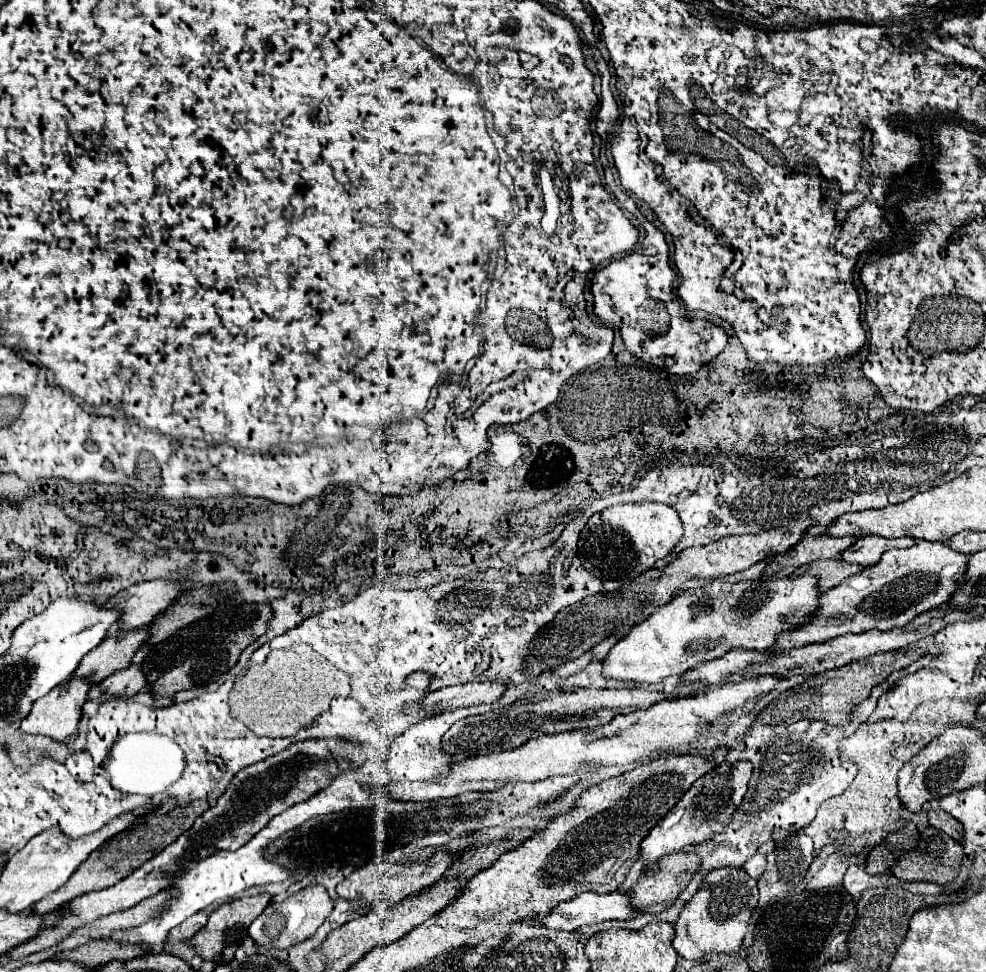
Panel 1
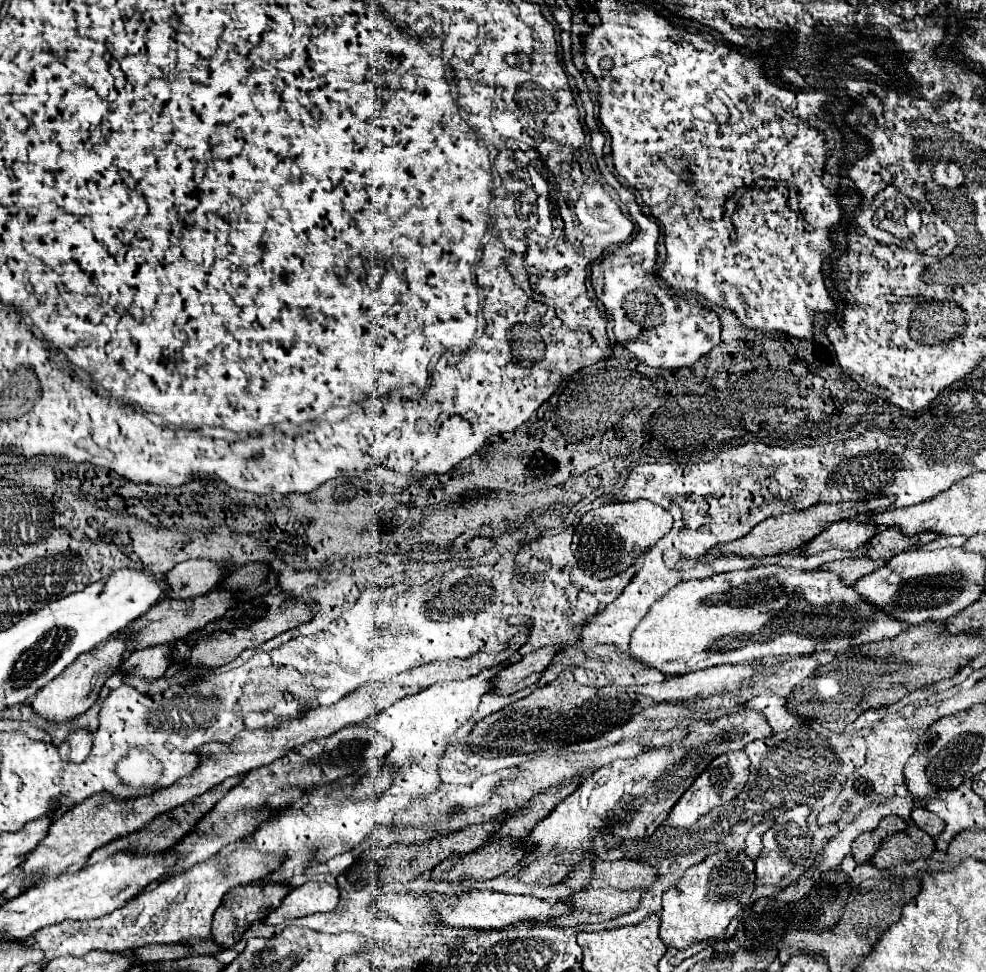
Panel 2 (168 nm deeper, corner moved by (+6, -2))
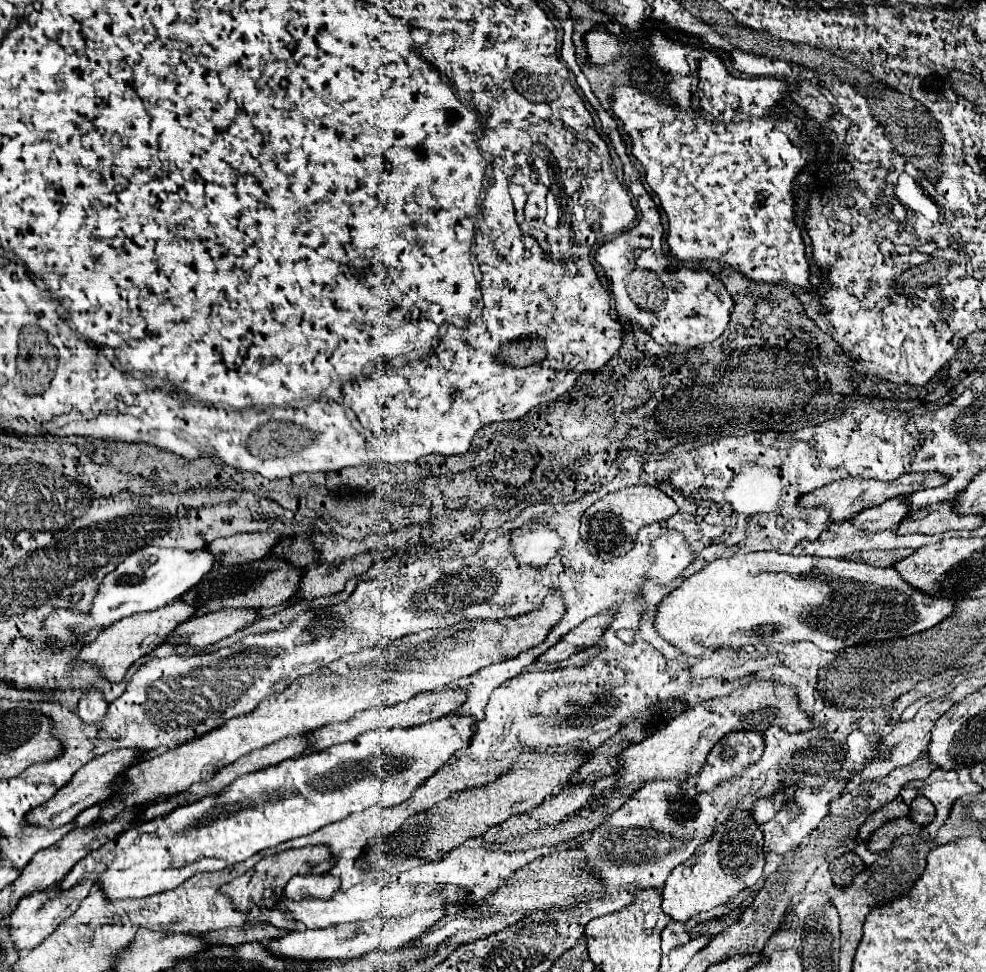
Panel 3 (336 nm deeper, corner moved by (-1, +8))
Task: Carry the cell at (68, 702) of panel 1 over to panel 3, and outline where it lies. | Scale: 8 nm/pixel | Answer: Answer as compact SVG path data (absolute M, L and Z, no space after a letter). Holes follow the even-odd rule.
M176 600L174 604L168 604L166 608L156 608L154 612L140 612L138 616L118 620L118 624L114 624L114 628L106 628L106 632L100 632L96 636L96 640L84 644L84 648L78 654L78 660L88 660L88 662L96 664L110 682L122 682L128 668L138 658L150 654L154 648L164 644L168 640L170 632L174 632L174 628L178 624L186 622L194 614L196 614L194 606L186 604L184 600Z

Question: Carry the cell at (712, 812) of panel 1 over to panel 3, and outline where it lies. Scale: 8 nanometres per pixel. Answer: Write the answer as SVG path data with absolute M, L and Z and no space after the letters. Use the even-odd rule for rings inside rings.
M730 732L712 750L698 774L698 792L710 792L724 780L734 780L764 752L764 736L758 732Z

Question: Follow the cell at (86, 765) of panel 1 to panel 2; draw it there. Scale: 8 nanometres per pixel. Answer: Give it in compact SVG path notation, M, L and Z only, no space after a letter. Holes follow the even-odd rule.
M77 730L67 742L63 742L59 746L59 756L65 760L65 762L83 762L87 758L91 750L91 736L85 734L83 730Z

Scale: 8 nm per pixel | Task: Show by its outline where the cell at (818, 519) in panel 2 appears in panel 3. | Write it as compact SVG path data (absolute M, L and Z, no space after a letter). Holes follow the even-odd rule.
M930 472L930 474L902 474L900 478L892 480L892 482L882 482L882 480L870 480L870 478L846 478L846 480L838 480L828 484L826 488L814 490L806 496L800 498L800 504L804 508L814 508L814 506L822 506L830 512L830 520L850 520L856 512L862 512L864 508L872 508L882 504L884 500L890 500L894 496L908 496L912 492L924 490L924 488L934 488L934 486L942 486L948 482L946 474L940 472Z

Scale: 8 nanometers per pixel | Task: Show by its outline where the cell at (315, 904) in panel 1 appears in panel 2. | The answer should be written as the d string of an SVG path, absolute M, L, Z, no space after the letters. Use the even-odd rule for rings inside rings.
M305 882L293 888L275 910L269 910L263 924L279 924L279 920L295 920L315 912L333 912L339 904L339 890L329 884Z

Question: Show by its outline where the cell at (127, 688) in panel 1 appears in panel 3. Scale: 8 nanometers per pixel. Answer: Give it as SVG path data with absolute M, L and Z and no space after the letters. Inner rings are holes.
M250 608L218 610L204 616L194 616L176 628L168 638L168 642L178 640L182 644L194 644L196 648L204 648L216 640L222 640L242 630L246 624L252 624L254 620L258 620L258 616L260 612Z

